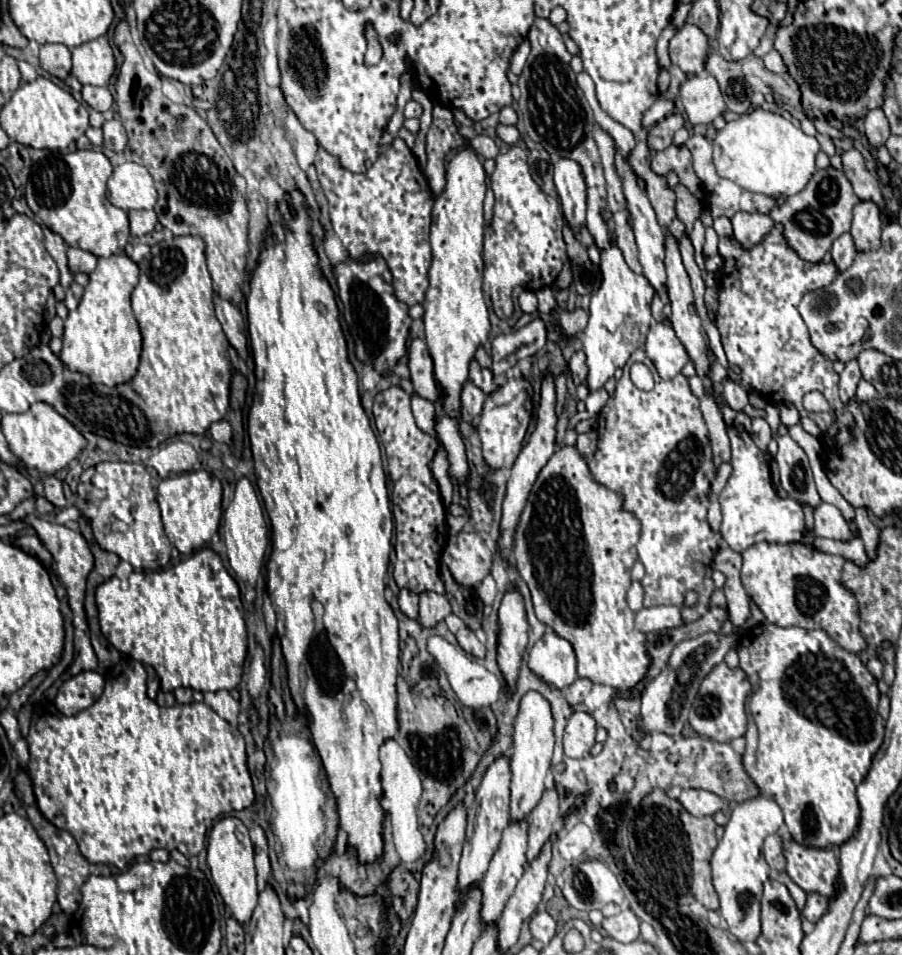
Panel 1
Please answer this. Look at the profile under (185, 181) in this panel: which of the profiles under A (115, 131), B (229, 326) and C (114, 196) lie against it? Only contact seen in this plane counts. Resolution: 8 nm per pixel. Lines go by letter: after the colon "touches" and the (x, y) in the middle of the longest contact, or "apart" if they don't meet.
A: touches (125, 132)
B: touches (226, 299)
C: touches (150, 176)

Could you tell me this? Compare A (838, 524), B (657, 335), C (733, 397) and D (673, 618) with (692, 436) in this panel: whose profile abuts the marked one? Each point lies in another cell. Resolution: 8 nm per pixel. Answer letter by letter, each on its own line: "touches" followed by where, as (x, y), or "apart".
A: apart
B: touches (656, 369)
C: apart
D: touches (669, 605)

